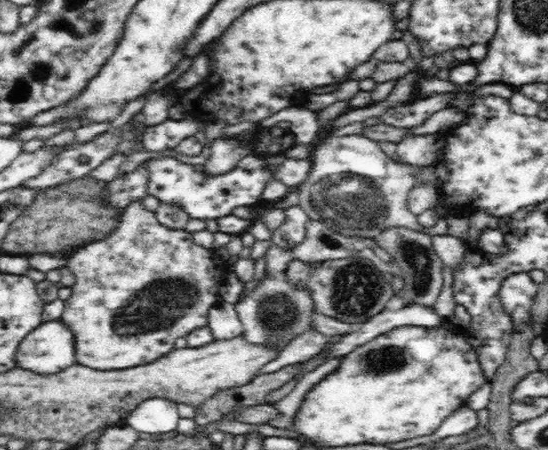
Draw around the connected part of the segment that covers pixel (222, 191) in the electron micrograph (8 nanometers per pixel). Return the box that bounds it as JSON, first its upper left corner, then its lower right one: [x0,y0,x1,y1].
[142,157,312,220]

